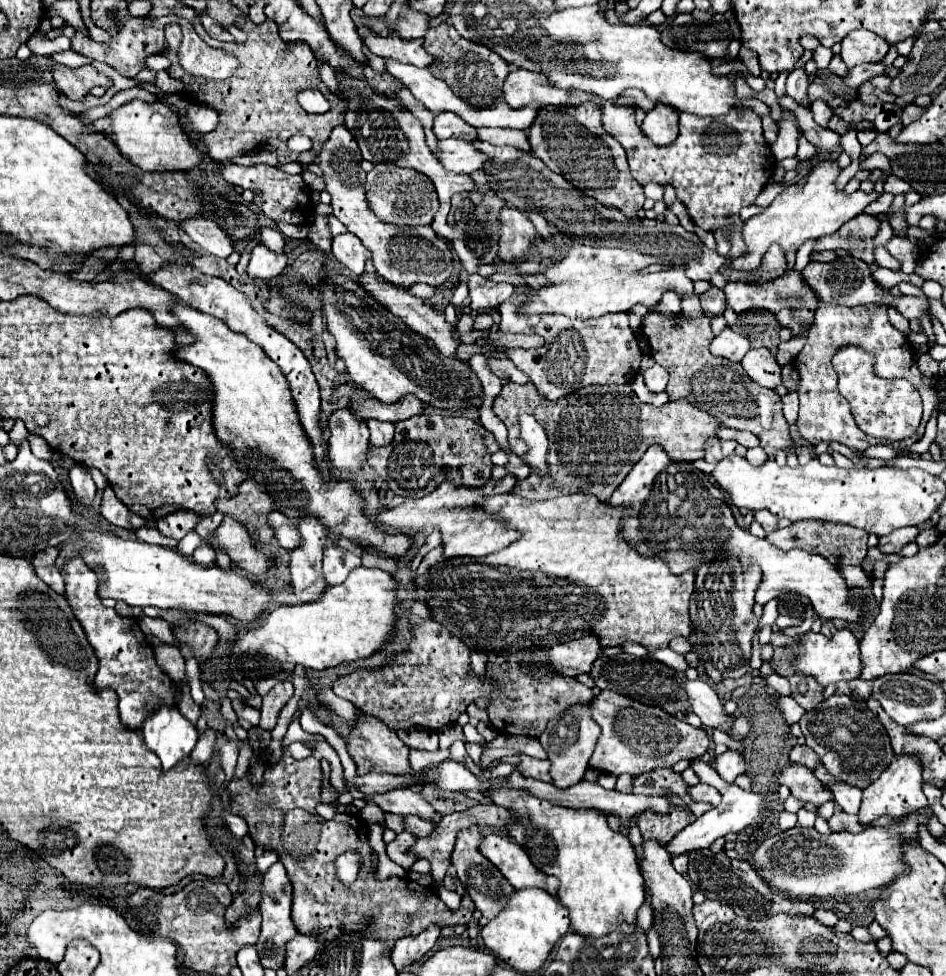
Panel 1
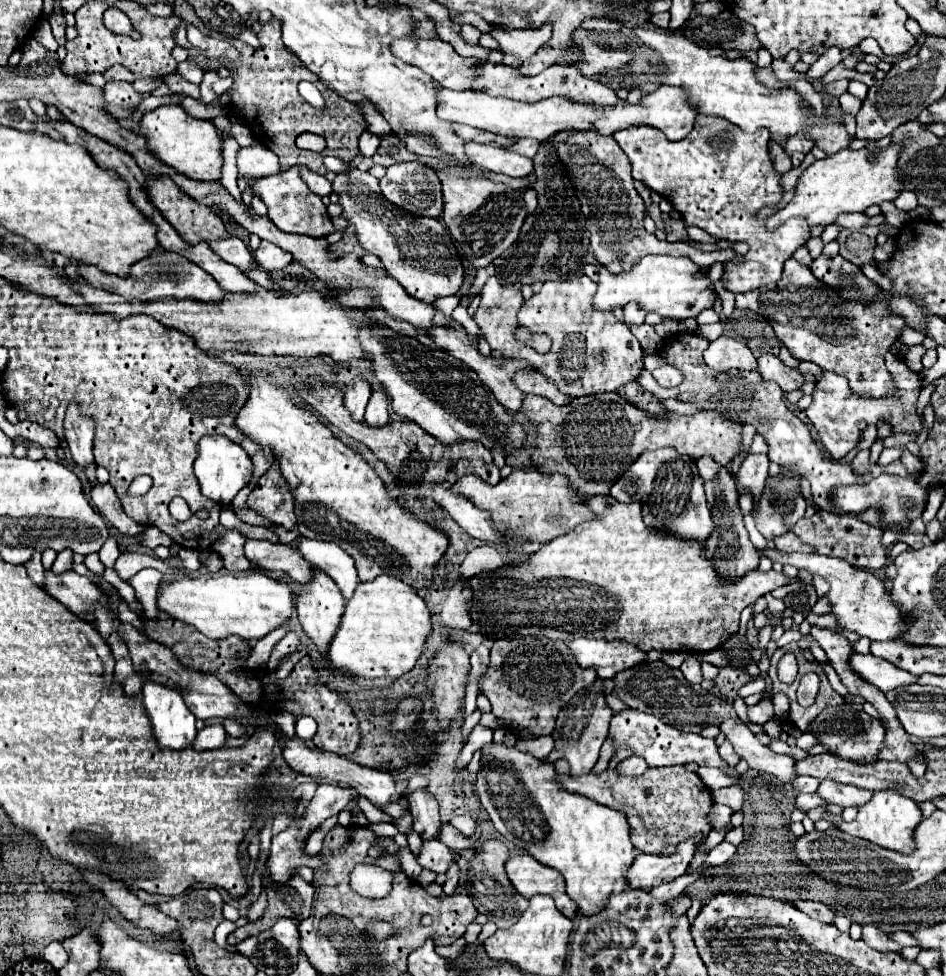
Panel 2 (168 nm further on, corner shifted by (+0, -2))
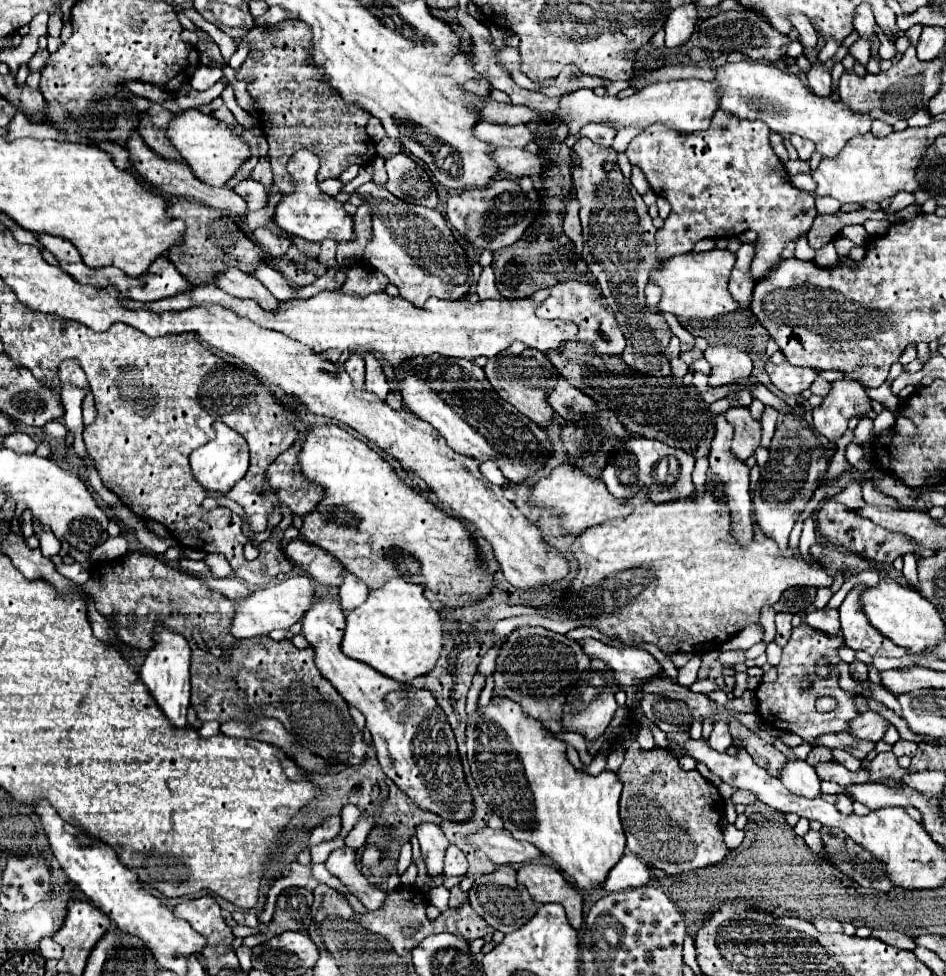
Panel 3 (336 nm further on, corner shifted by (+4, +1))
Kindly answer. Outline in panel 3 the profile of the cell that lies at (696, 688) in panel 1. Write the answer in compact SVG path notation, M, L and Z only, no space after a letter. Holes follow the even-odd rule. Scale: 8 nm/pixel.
M788 761L782 771L782 785L790 793L800 797L816 799L822 795L816 769L810 767L806 761Z

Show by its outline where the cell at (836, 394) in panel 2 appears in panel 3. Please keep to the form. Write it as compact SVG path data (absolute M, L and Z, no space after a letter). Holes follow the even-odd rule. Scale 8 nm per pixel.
M838 381L832 383L832 391L826 395L824 403L814 409L814 429L824 435L828 441L838 441L844 431L848 429L848 421L854 415L870 411L870 397L866 395L866 389L858 381Z

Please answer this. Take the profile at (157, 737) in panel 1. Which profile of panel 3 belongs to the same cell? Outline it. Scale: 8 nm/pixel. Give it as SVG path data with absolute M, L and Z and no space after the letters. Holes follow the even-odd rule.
M158 625L152 635L154 647L146 653L146 659L140 667L140 677L144 685L150 689L158 707L164 715L174 723L174 727L182 729L186 725L186 711L190 707L190 647L188 641L170 629Z

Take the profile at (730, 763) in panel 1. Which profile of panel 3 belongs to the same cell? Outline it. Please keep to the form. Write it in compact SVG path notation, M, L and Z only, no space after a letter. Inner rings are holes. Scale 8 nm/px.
M720 719L714 723L714 729L712 729L712 735L708 739L708 745L718 751L718 753L724 753L730 745L732 745L732 737L730 737L730 731L728 731L728 721L726 719Z

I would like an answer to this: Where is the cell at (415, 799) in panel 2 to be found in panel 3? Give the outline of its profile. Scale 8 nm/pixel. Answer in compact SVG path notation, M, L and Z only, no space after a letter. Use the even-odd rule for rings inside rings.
M422 823L416 831L416 837L420 841L420 849L422 849L422 857L426 861L428 875L430 877L442 875L442 861L444 861L444 853L450 843L444 837L444 833L440 831L440 827L432 825L432 823Z

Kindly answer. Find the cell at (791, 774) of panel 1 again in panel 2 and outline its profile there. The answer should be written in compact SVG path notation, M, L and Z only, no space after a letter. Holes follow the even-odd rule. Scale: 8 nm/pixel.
M822 780L816 792L828 804L838 804L842 808L846 808L846 806L862 806L874 794L870 790L860 790L856 786L838 784L838 782L832 782L832 780Z

